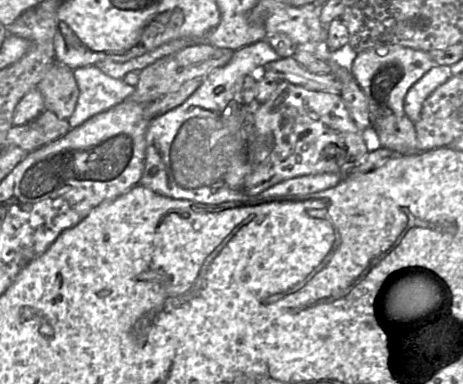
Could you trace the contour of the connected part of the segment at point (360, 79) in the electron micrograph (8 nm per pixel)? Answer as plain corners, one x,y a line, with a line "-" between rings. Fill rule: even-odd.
400,45
379,46
359,52
353,61
351,74
366,95
372,125
389,117
404,116
404,98
408,90
436,65
429,52

